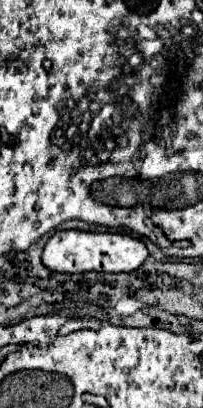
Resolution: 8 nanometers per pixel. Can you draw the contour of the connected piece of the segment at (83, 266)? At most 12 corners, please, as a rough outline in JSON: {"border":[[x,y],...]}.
{"border":[[63,230],[43,248],[51,272],[133,272],[141,240]]}

